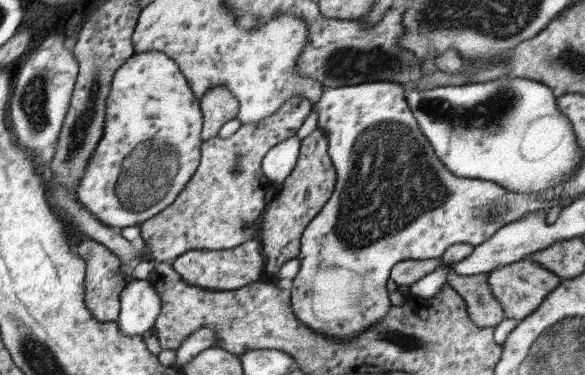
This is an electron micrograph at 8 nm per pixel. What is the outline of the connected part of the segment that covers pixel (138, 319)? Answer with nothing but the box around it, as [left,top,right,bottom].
[117,279,161,337]

